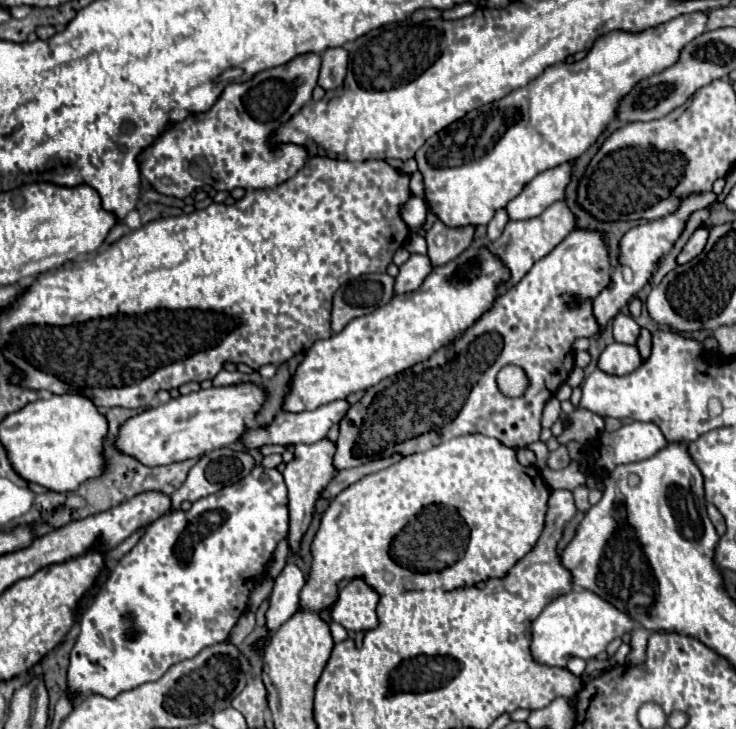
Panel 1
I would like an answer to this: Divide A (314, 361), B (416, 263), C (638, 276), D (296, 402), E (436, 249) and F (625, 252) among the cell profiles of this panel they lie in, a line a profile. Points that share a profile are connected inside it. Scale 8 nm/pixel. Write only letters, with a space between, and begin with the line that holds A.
A D
B
C F
E

